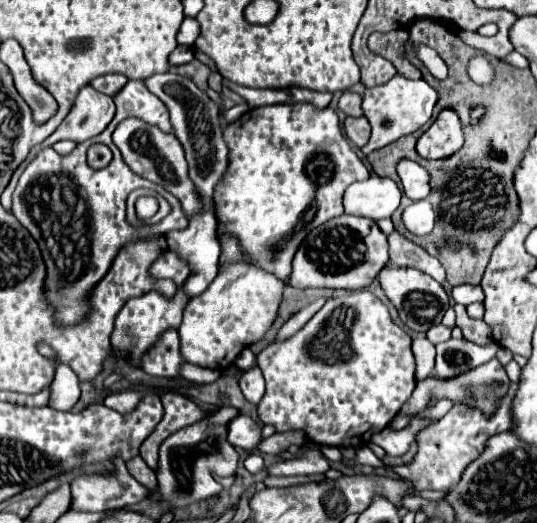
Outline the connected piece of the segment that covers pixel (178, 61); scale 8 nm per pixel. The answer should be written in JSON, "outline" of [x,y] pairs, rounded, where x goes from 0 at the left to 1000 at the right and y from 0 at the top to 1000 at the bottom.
{"outline":[[[331,86],[317,103],[317,120],[320,124],[339,124],[339,120],[354,120],[361,113],[361,90],[346,90],[346,86]]]}

